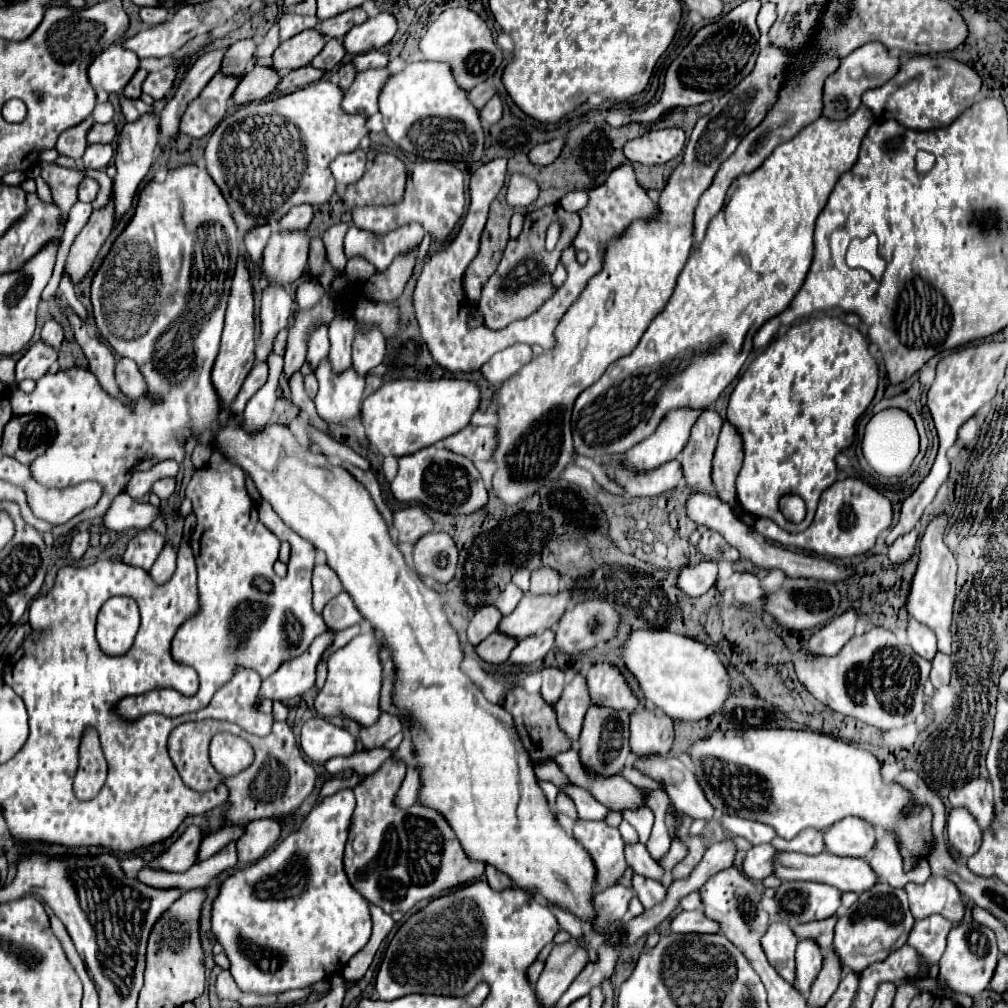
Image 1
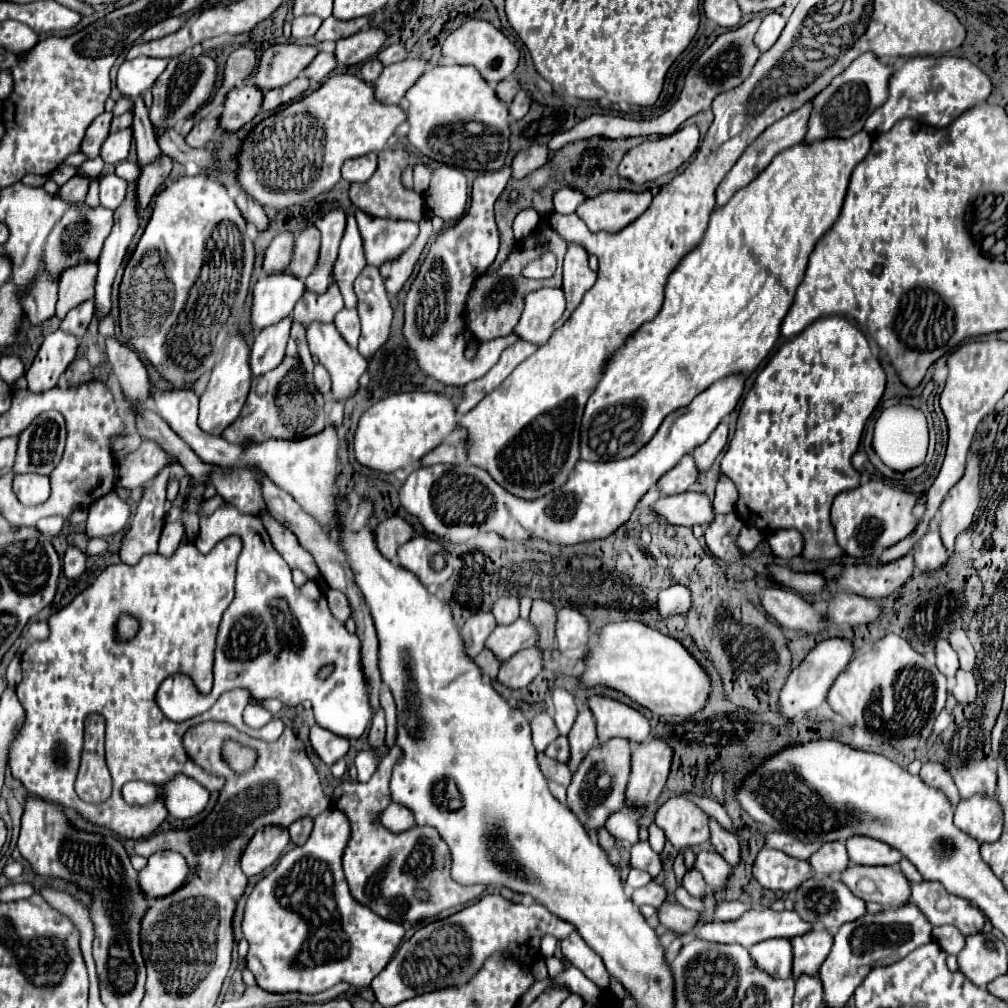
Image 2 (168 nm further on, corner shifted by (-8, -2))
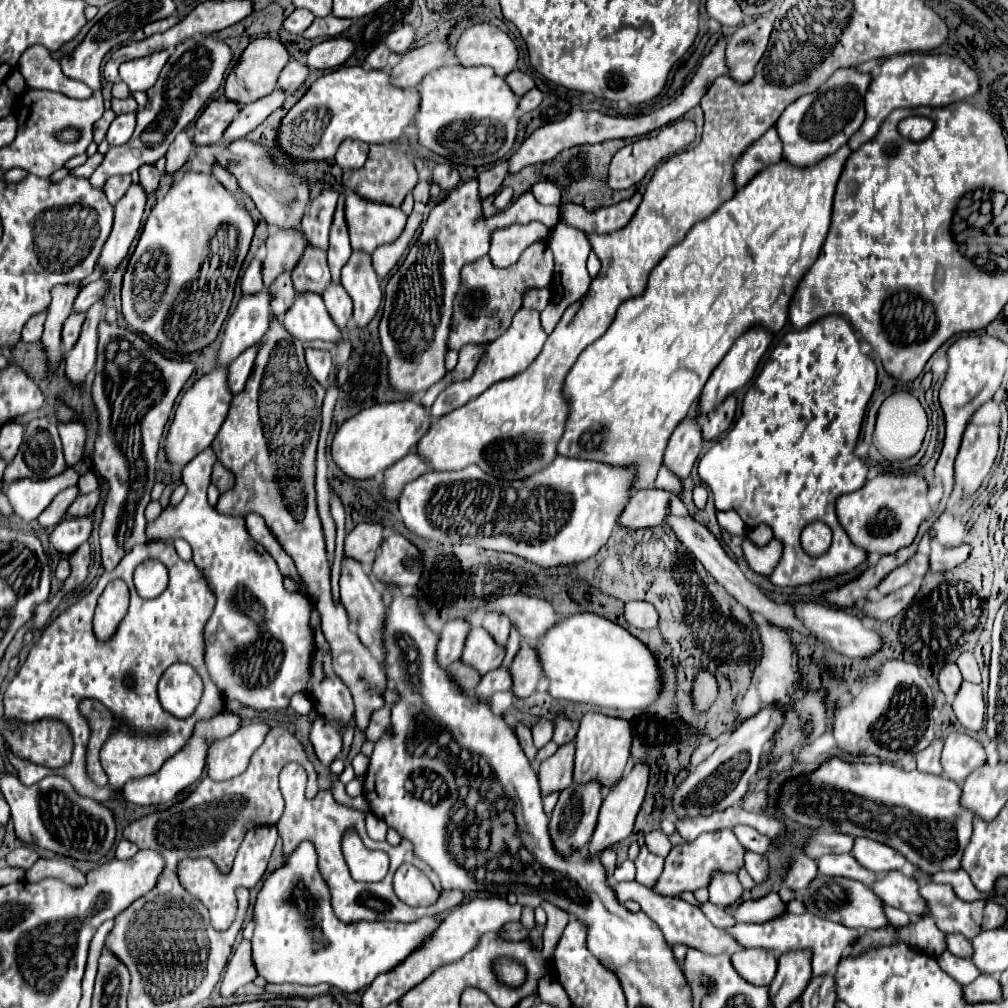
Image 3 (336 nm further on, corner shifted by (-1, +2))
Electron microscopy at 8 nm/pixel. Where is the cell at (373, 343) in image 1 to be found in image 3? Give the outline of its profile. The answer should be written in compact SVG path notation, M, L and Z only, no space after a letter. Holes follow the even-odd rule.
M353 252L351 260L341 270L341 284L353 298L353 324L365 328L375 318L383 300L371 258L363 256L363 252Z

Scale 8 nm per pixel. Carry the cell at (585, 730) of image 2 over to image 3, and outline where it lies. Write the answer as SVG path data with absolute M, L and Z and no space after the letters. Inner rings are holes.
M575 740L559 746L559 750L551 758L541 762L539 770L541 792L549 794L567 788L567 784L573 782L573 764L575 764Z

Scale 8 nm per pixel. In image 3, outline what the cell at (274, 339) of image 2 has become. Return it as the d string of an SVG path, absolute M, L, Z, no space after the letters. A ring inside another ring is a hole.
M259 342L253 344L251 348L247 348L235 362L229 364L229 388L233 394L239 394L245 388L245 382L255 366L255 358L259 352Z

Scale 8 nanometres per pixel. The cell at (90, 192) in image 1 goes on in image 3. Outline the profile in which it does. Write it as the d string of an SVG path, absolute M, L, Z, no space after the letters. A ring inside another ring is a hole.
M129 174L109 176L107 182L105 182L105 186L103 186L103 192L105 192L107 200L109 200L111 204L115 204L115 202L127 192L129 186L131 186L131 176L129 176Z

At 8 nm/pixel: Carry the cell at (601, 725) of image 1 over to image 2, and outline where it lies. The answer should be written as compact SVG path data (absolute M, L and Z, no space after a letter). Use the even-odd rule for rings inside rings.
M612 738L606 744L592 748L568 786L568 808L576 814L588 832L602 828L610 814L624 810L624 792L630 776L630 742Z

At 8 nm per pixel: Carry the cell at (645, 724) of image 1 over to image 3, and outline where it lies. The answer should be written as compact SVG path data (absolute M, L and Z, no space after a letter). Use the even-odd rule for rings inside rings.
M635 762L629 768L629 772L617 784L611 786L607 798L603 800L595 834L593 834L591 842L589 842L589 854L599 854L603 848L615 846L617 842L625 840L633 832L633 824L635 824L637 812L639 812L639 808L643 804L647 786L649 786L649 764L647 762Z

